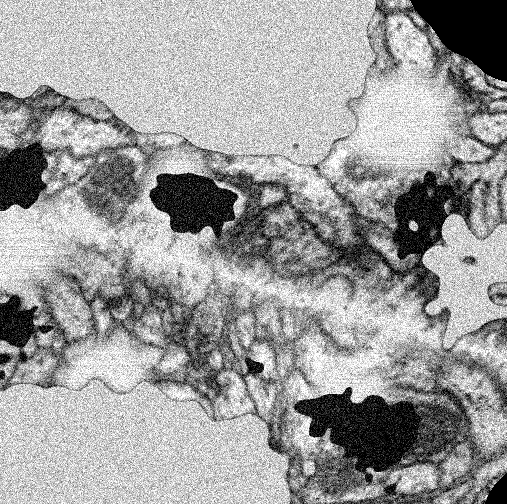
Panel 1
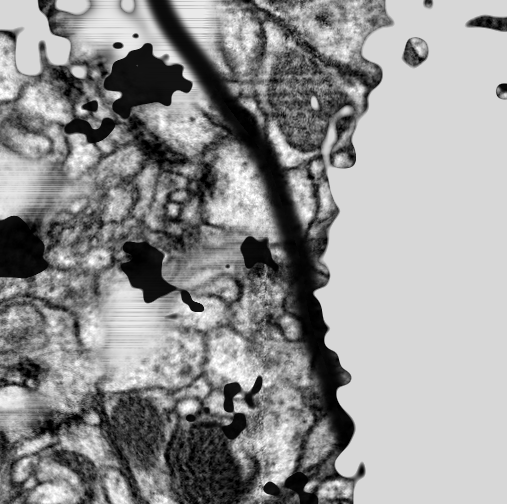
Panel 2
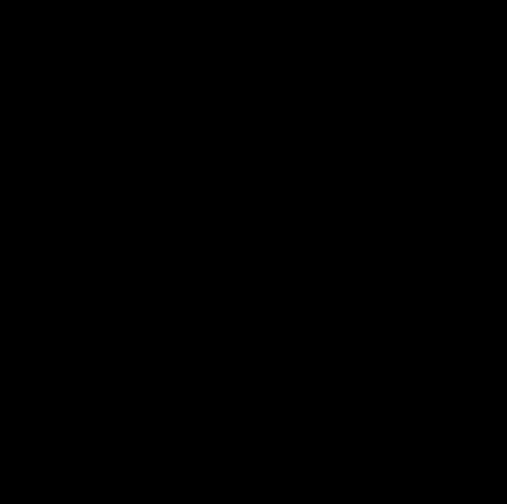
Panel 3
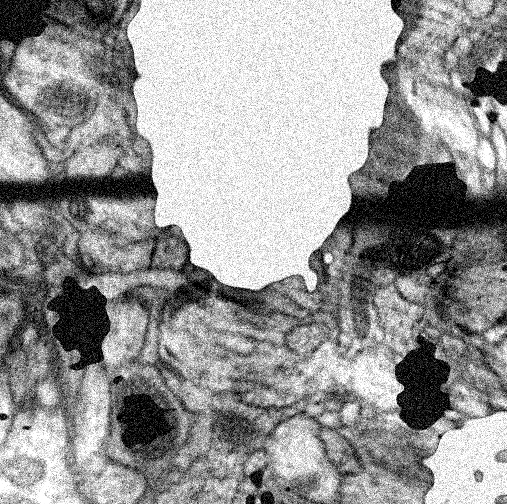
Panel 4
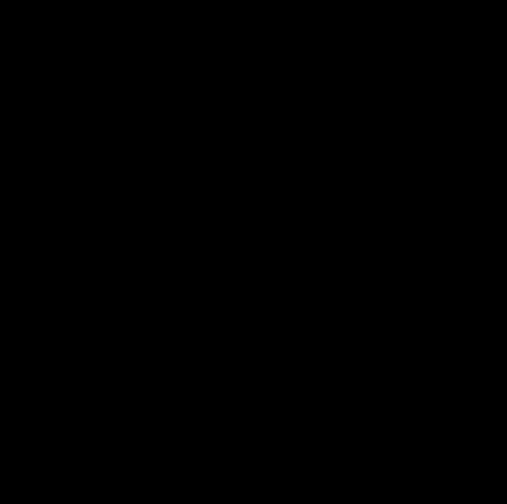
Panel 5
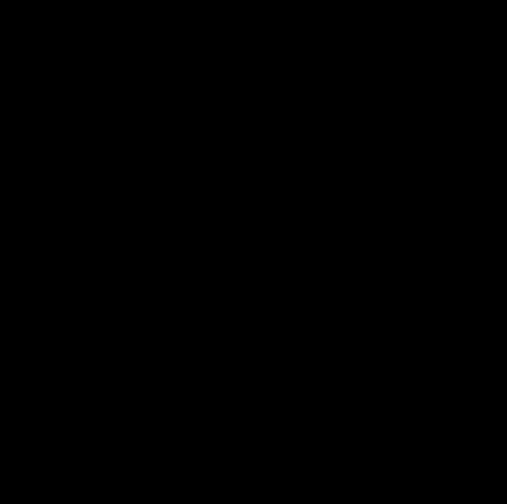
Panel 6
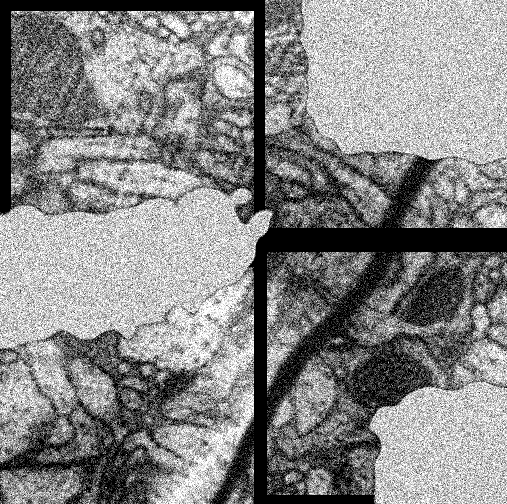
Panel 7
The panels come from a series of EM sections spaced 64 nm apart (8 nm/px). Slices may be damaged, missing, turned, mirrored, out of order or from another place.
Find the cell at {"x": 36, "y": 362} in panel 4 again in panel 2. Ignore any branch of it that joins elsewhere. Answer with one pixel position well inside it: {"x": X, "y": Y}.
{"x": 10, "y": 398}

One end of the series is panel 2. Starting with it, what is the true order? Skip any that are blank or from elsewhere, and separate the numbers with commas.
2, 1, 7, 4

